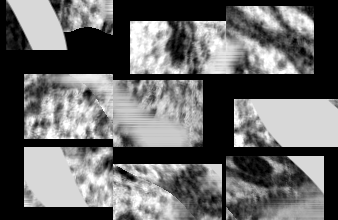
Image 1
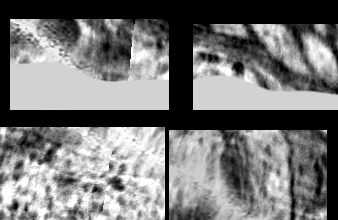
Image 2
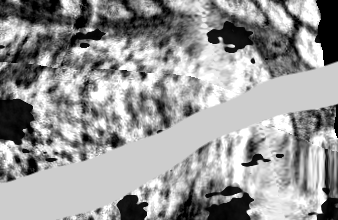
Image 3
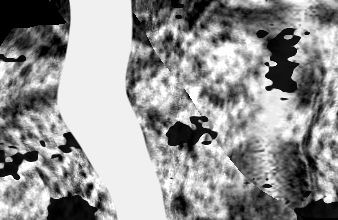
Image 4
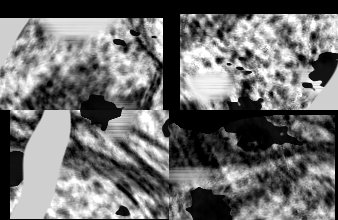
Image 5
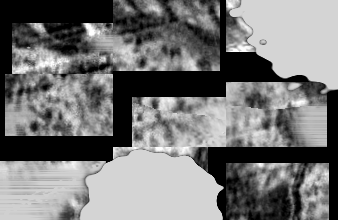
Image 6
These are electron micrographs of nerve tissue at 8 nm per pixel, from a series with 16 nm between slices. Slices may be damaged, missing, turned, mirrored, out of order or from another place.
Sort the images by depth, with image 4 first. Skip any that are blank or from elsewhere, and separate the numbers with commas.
4, 1, 2, 6, 3, 5

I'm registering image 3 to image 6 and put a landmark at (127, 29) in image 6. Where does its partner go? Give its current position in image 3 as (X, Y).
(119, 30)

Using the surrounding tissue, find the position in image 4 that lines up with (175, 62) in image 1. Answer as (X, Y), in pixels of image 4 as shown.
(300, 106)

